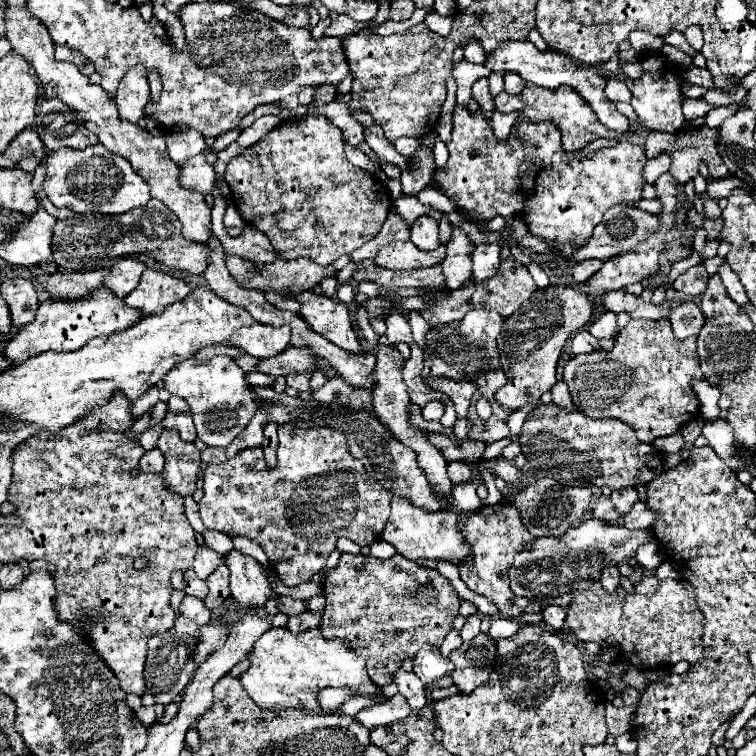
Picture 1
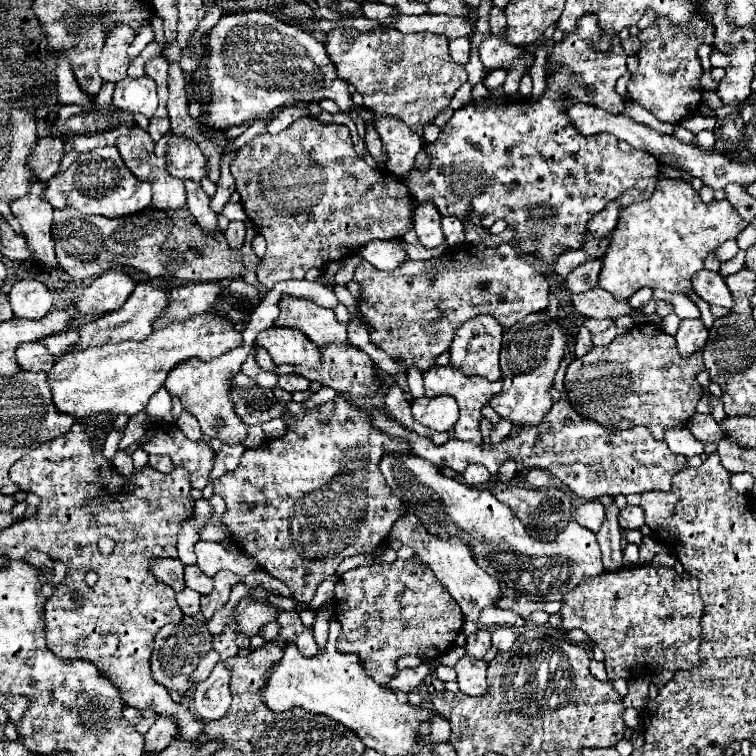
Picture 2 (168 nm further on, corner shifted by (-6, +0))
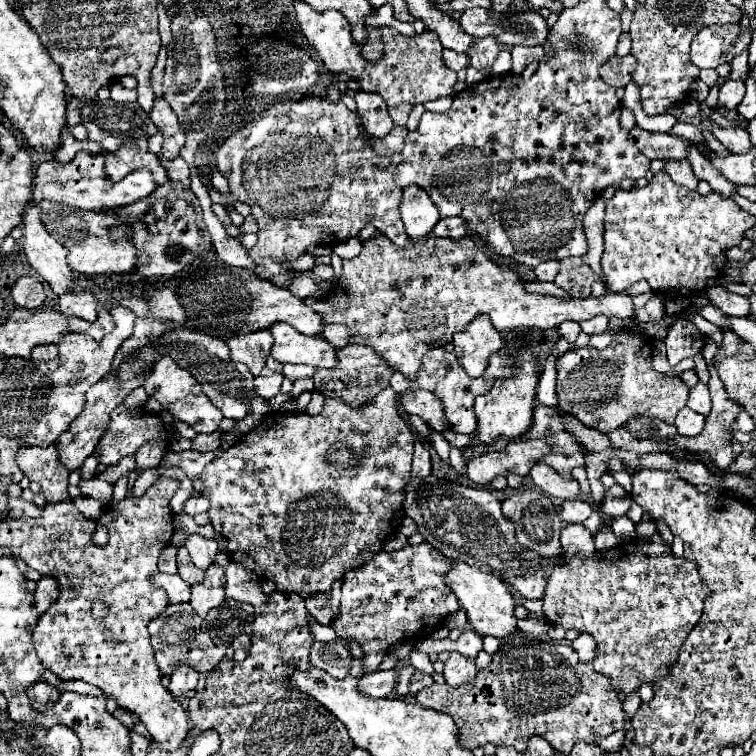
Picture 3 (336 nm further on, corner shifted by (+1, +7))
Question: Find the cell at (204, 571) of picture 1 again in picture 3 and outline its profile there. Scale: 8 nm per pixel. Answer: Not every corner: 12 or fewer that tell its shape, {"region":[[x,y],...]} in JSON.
{"region":[[189,535],[187,547],[193,563],[203,571],[219,553],[215,539]]}

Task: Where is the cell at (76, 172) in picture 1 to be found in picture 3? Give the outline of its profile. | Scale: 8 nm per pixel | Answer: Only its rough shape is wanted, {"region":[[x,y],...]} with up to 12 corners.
{"region":[[103,153],[41,163],[31,199],[107,213],[155,191],[151,173],[121,183]]}

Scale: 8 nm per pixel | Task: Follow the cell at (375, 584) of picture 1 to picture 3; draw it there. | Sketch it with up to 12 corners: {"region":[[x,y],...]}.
{"region":[[429,543],[343,575],[337,637],[365,675],[459,611]]}

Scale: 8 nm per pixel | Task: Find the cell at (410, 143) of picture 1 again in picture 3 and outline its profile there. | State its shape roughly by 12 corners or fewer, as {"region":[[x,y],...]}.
{"region":[[357,91],[357,111],[371,135],[393,129],[387,105],[377,93]]}

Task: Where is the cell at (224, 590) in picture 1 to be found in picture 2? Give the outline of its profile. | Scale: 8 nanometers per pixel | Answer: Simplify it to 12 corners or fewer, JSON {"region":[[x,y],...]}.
{"region":[[232,572],[214,576],[214,590],[202,596],[202,616],[212,614],[228,602],[234,584]]}

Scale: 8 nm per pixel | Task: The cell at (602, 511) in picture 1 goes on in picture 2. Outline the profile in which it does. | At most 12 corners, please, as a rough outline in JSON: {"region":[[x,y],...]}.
{"region":[[598,500],[578,506],[574,520],[598,532],[604,506]]}

